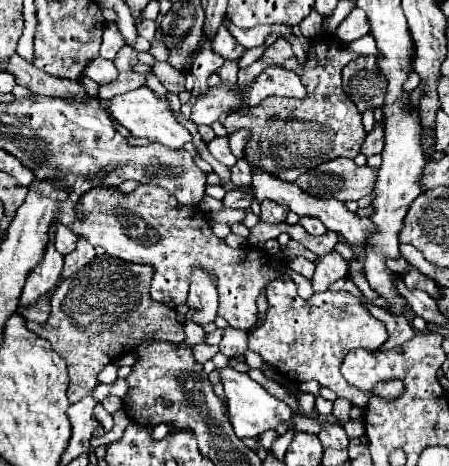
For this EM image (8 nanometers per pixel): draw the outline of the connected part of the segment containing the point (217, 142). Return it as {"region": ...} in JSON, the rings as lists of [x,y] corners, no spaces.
{"region":[[[224,136],[224,138],[214,138],[214,140],[210,140],[208,142],[208,150],[210,150],[210,154],[218,160],[218,162],[222,162],[224,166],[234,166],[236,164],[236,158],[232,156],[232,152],[230,152],[230,146],[228,146],[228,136]]]}

